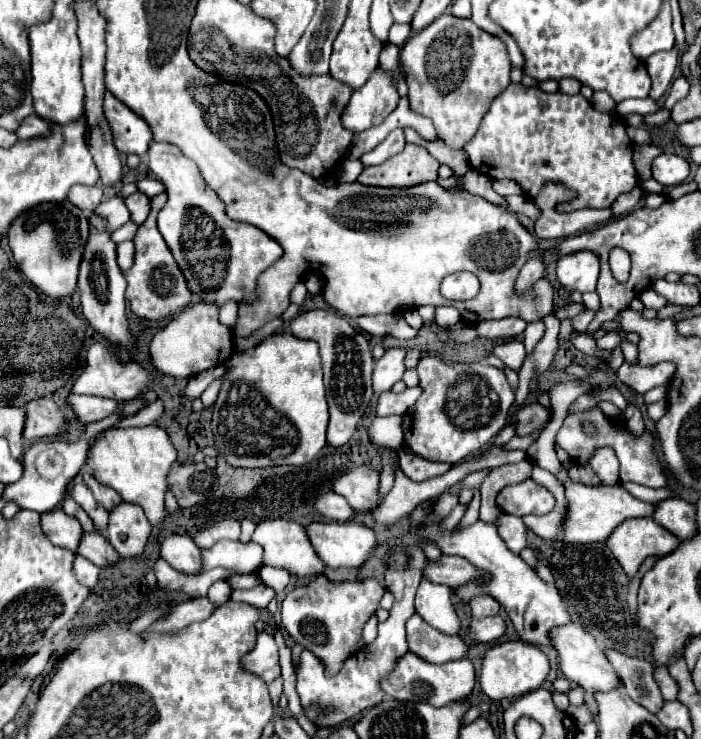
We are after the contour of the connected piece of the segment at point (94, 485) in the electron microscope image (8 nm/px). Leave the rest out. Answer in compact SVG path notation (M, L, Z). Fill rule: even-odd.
M84 472L84 474L82 474L82 480L88 484L88 488L94 492L94 498L96 498L108 512L122 502L122 498L116 494L116 490L108 488L108 486L102 486L90 472Z

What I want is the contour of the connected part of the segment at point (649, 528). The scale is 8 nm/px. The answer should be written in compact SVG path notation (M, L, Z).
M632 518L614 530L606 544L624 572L634 578L648 556L662 558L664 554L674 552L680 546L680 540L666 532L666 528L656 526L652 518Z

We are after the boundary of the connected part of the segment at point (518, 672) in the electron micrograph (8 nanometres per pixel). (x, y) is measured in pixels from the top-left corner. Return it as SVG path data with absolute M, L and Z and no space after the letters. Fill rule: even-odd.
M522 640L502 642L498 646L488 648L482 662L482 670L480 670L480 686L492 700L504 700L504 698L514 700L528 694L530 690L540 688L548 672L550 672L550 662L538 646L522 642Z

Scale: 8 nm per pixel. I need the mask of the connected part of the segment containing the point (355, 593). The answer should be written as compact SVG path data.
M320 576L286 594L280 610L282 626L302 644L302 648L318 654L330 674L336 674L348 656L362 650L362 626L378 610L378 600L382 594L384 588L374 578L368 578L366 582L336 584Z

